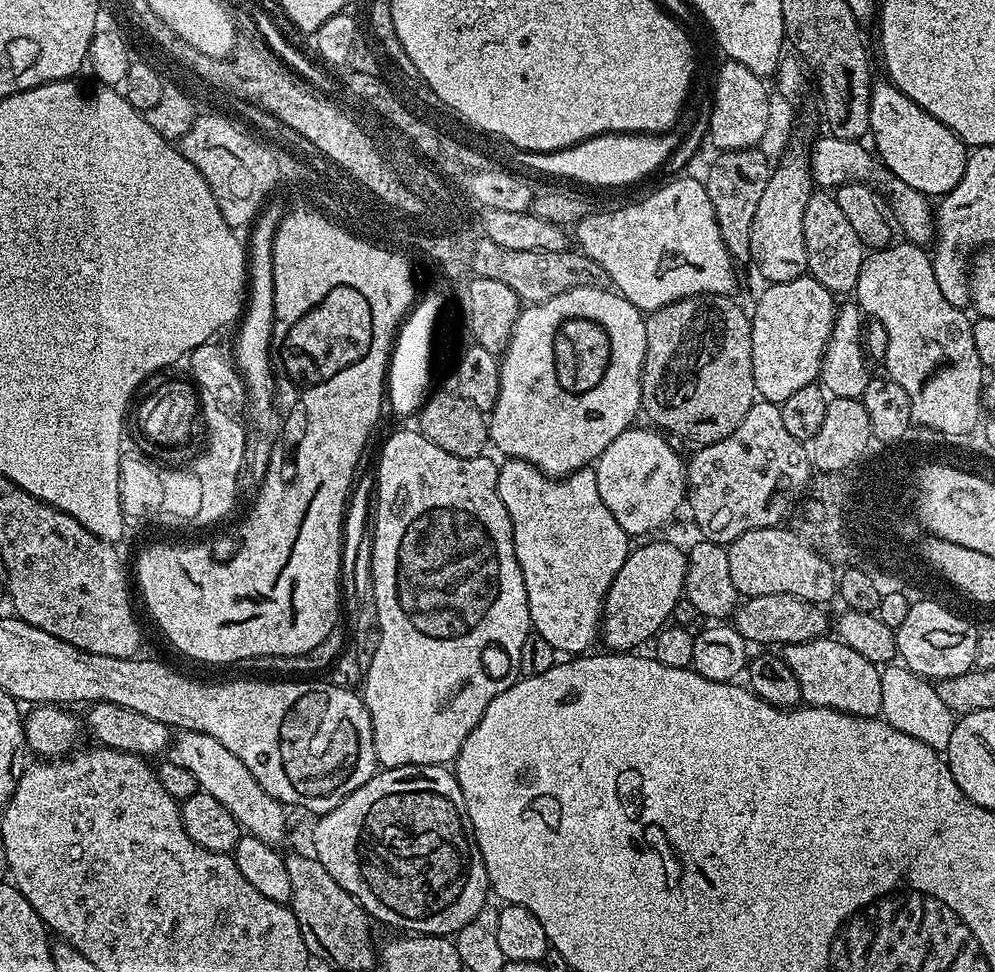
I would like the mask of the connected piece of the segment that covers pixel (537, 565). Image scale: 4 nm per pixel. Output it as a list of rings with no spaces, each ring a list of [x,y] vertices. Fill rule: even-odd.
[[[505,459],[499,465],[498,498],[510,514],[514,554],[526,582],[530,618],[535,632],[560,654],[584,654],[600,636],[600,617],[604,599],[614,582],[614,574],[622,570],[630,551],[630,537],[614,522],[614,514],[606,510],[602,494],[598,494],[595,467],[579,468],[568,476],[548,476],[524,460]]]

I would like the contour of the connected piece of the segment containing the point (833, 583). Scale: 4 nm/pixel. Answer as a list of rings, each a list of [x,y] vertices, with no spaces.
[[[784,527],[750,530],[733,544],[727,545],[730,578],[734,578],[734,586],[744,598],[788,594],[800,596],[810,603],[827,605],[827,600],[837,595],[837,569],[812,544],[806,542],[799,531],[791,532]]]

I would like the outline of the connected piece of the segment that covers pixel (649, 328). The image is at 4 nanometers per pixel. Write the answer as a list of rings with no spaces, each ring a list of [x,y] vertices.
[[[691,296],[690,298],[682,298],[678,302],[670,302],[658,310],[647,313],[644,318],[644,325],[646,326],[646,354],[644,355],[644,365],[640,375],[640,407],[643,415],[648,415],[653,420],[651,423],[657,429],[663,430],[665,433],[673,432],[674,435],[681,436],[684,440],[689,440],[692,446],[713,444],[730,434],[734,434],[734,430],[738,430],[738,426],[742,426],[742,418],[746,418],[746,414],[750,414],[752,405],[758,399],[756,387],[754,386],[752,321],[749,313],[747,311],[743,312],[734,301],[735,299],[732,296]]]

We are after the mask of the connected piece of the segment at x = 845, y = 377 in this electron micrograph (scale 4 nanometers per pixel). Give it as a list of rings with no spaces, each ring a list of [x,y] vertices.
[[[854,302],[842,304],[836,313],[835,324],[823,352],[819,379],[824,390],[831,396],[861,399],[868,384],[875,375],[875,368],[884,359],[886,342],[885,328],[870,320]]]

